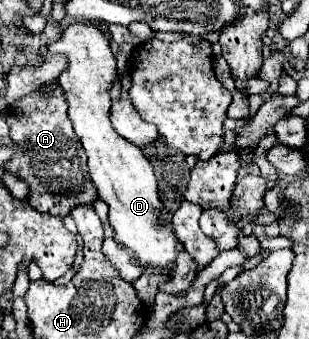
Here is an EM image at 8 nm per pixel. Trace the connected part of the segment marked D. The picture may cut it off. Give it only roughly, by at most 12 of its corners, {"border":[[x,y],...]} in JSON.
{"border":[[70,23],[50,53],[110,211],[142,267],[172,269],[176,237],[142,149],[108,119],[116,57]]}

